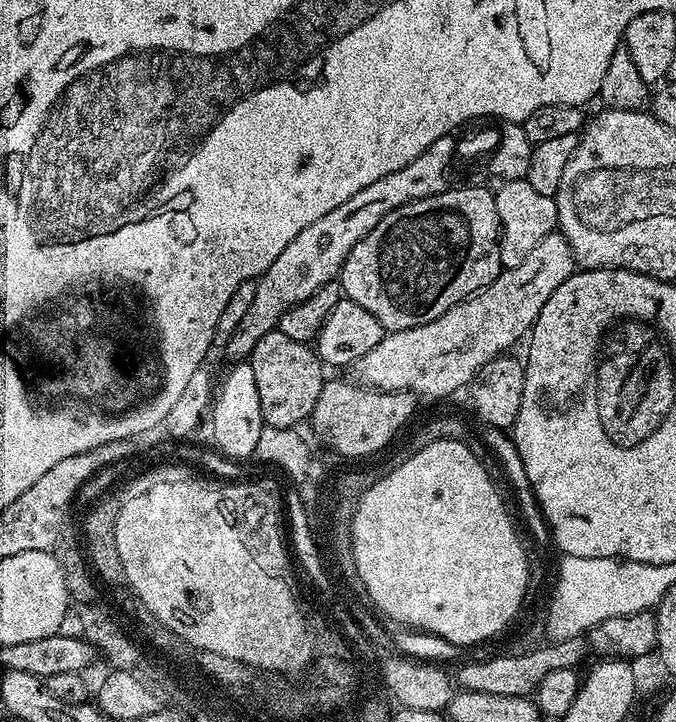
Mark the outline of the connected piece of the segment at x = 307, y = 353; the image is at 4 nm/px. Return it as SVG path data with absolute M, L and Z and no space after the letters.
M273 330L258 338L250 363L265 425L295 429L303 416L305 419L311 415L326 379L326 368L309 345L294 342L294 338L286 338L286 334Z

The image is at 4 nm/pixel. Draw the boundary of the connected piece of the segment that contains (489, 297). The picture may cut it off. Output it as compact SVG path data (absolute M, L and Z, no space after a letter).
M559 230L551 232L549 236L542 238L542 242L538 242L538 246L534 246L534 250L530 250L530 254L526 254L526 262L503 269L496 280L490 282L490 286L486 286L475 296L469 296L468 299L450 306L446 314L410 330L385 334L378 346L374 346L374 350L356 361L355 379L367 387L378 388L381 392L410 392L420 398L452 396L463 384L464 387L471 385L473 376L482 365L495 356L507 353L511 349L508 347L531 329L538 314L542 314L542 306L546 306L550 294L554 294L554 290L558 290L558 286L562 286L562 282L566 282L566 278L570 278L577 268L568 240Z

